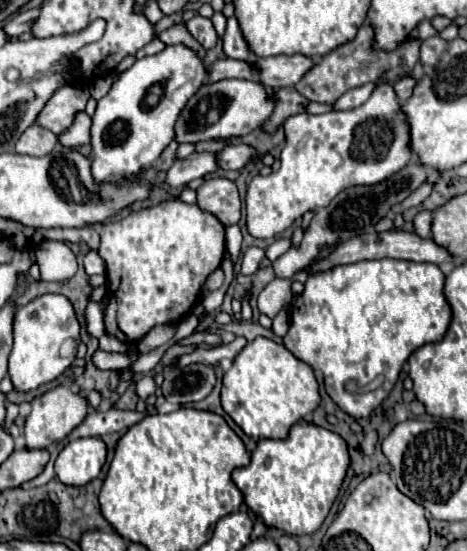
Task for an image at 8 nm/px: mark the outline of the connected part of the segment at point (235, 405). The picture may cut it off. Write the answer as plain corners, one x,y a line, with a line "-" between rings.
255,338
249,342
233,360
233,366
223,374
223,388
221,388
221,404
223,410
231,416
231,420
251,438
273,438
281,440
287,438
289,428
299,422
303,416
311,414
319,406
319,386
315,374
309,364
295,358
283,344
277,344
269,338

